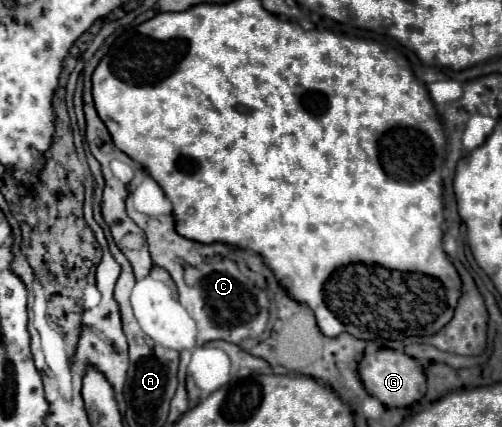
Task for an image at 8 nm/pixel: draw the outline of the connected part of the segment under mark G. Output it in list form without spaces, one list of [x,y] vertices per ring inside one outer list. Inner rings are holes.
[[[378,350],[360,360],[358,372],[368,394],[376,396],[386,408],[408,408],[426,394],[426,376],[424,368],[404,352],[396,350]]]

